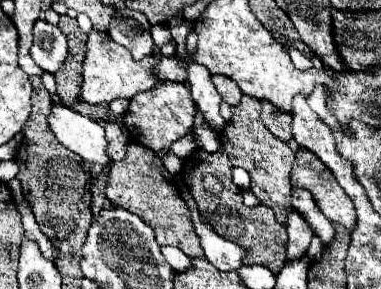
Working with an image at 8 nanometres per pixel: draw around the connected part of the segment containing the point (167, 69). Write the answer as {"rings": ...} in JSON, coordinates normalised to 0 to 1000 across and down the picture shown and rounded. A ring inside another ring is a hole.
{"rings":[[[236,111],[226,208],[215,228],[215,291],[210,291],[210,346],[226,360],[283,360],[299,339],[352,339],[373,311],[404,304],[420,277],[462,277],[483,287],[493,277],[488,208],[472,215],[467,194],[388,194],[373,215],[352,215],[341,180],[304,152],[278,111]]]}

